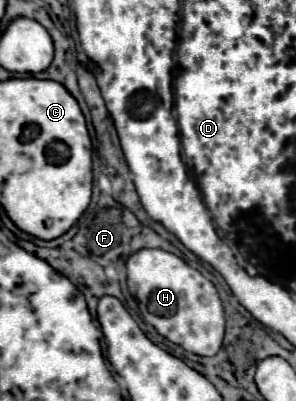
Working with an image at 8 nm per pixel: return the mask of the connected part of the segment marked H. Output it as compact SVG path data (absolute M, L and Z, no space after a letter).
M141 249L133 253L133 257L129 257L127 261L127 287L129 293L137 299L143 319L151 323L169 341L181 345L189 353L207 355L207 357L215 355L221 349L223 333L225 333L225 313L223 313L219 293L209 279L205 279L197 269L189 267L177 255L167 253L163 249Z

